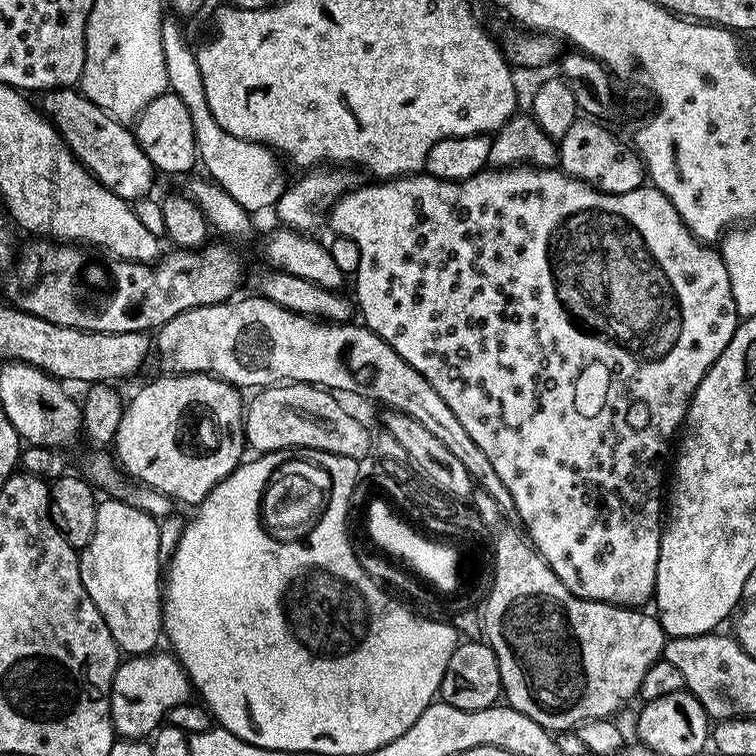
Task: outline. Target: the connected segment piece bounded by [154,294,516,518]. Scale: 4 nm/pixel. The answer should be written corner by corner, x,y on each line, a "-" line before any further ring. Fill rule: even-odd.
253,294
245,300
233,298
224,301
223,304
211,304
210,306
198,306
194,310
186,310
170,322
166,322
155,333
154,336
154,360
160,363
159,371
169,376
189,376
190,374
206,374
216,376
219,380
224,380
228,384
234,384
241,390
259,390
271,388
274,384
291,382
294,384
314,384
317,388
327,388
340,392
353,392
356,396
365,396
368,400
377,400
380,404
385,404
385,409
408,414
414,418
414,422
422,422
430,434
440,439
442,443
466,466
468,473
472,475
472,483
479,491
490,494
494,502
498,502
498,510
501,517
512,518
516,515
514,498
510,498
510,490
502,483
502,478
494,471
494,466
490,463
490,458
482,454
482,450
470,434
462,427
462,422
458,422
454,410
442,402
438,390
414,370
401,358
397,352
391,348
378,334
374,334
365,328
363,323
349,322
347,324
329,324
327,322
313,322
307,316
301,316
299,312
291,312
285,308
279,308
274,302
270,302
266,297

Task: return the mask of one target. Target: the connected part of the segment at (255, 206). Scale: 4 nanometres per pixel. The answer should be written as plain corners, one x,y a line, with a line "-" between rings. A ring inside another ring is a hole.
166,18
162,22
162,58
166,58
166,78
169,89
186,105
186,110
190,111
190,118
194,127
195,144
197,157
201,167
213,183
222,186
234,202
238,202
249,214
257,214
262,210
273,209
280,200
288,185
288,178
284,176
283,163
279,155
271,148
260,143
250,143
244,139
238,139
236,135
222,130
218,126
217,119
210,113
210,104
206,99
206,88
202,81
202,70
198,66
196,57
197,49
188,45
188,40
184,37
184,32
180,29
181,21
176,18

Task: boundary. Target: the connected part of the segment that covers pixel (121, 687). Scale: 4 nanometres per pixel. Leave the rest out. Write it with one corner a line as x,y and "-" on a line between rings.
153,650
142,656
121,659
110,690
110,714
117,737
144,740
165,723
170,709
189,703
194,689
184,667
171,651

